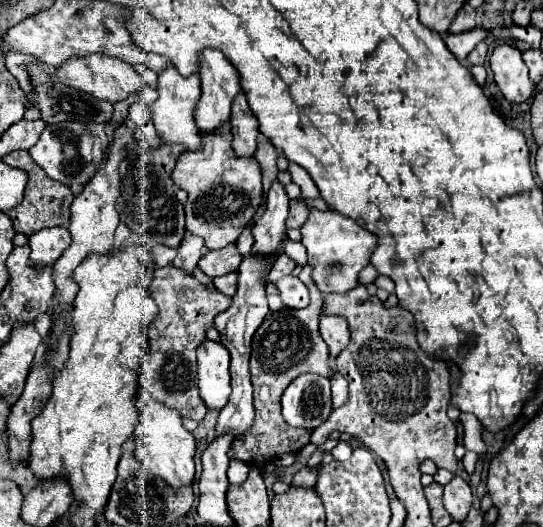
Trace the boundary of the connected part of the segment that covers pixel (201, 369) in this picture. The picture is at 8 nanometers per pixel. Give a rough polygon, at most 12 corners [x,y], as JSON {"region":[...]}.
{"region":[[198,347],[198,389],[208,411],[230,397],[228,349]]}

